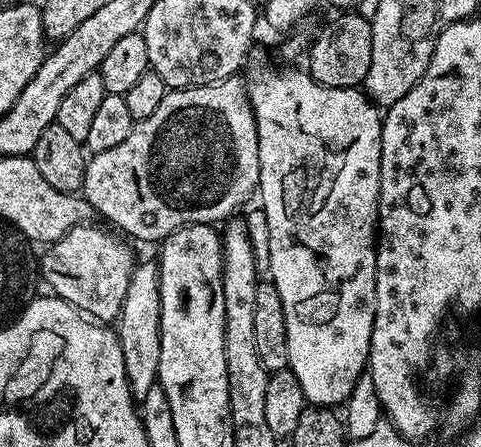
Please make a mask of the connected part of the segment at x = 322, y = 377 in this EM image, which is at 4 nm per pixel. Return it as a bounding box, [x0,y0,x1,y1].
[247,66,379,408]

